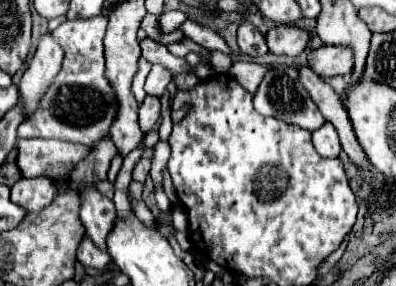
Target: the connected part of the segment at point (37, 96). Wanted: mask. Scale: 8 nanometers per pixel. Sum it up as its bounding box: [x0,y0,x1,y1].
[18,32,62,120]

